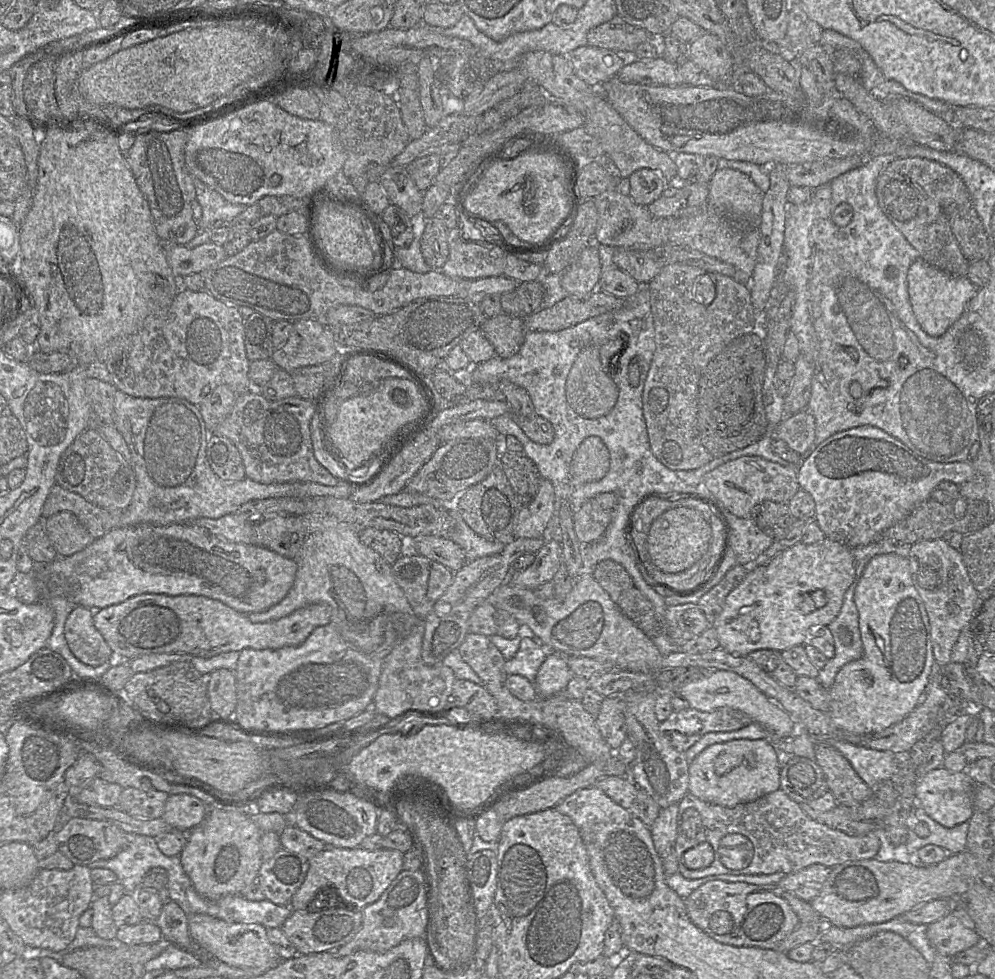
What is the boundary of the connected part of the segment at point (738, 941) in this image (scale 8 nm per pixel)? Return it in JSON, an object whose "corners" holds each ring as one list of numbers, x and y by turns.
{"corners":[[711,881,703,884,685,899,687,914,692,923,711,938,735,947,757,947,776,950,777,945,785,940,800,924,785,898,772,887,737,882]]}

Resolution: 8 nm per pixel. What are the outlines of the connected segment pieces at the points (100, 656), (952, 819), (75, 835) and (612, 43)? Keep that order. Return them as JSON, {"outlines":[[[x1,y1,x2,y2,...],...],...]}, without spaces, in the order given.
{"outlines":[[[76,606,67,618,64,635,73,655,82,663,98,667,114,658,111,648,95,627,94,610]],[[940,767,927,773,916,788,916,802,934,821,946,828,969,822,974,813,974,784,967,772,951,772]],[[71,818,55,836,58,851,74,865,112,858,125,846,125,832,101,820]],[[616,15,588,32,587,46,615,52,634,52,639,44,649,41,650,34,644,29,626,23]]]}

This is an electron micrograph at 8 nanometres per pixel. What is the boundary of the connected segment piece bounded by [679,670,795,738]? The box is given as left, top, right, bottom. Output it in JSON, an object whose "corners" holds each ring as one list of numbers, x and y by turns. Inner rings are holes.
{"corners":[[709,670,697,680,684,684,679,694,686,699,690,708,698,711,713,712,722,707,739,710,764,727,769,735,788,738,795,731,795,724,783,709,768,699,752,682,731,671]]}

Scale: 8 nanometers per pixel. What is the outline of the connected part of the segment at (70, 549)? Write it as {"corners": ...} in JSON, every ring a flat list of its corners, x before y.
{"corners":[[69,511,58,512,43,520,44,529,59,557,69,557,84,550,95,538]]}

